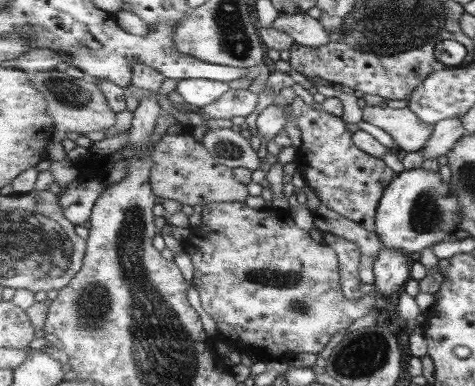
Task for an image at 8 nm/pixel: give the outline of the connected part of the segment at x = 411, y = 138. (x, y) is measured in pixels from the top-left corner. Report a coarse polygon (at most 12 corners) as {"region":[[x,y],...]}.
{"region":[[366,106],[363,120],[407,152],[425,150],[436,125],[409,106]]}

